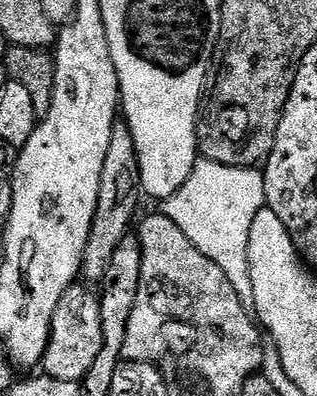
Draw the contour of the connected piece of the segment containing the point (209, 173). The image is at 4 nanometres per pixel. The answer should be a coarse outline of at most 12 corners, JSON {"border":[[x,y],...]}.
{"border":[[199,159],[164,213],[253,308],[260,168]]}

